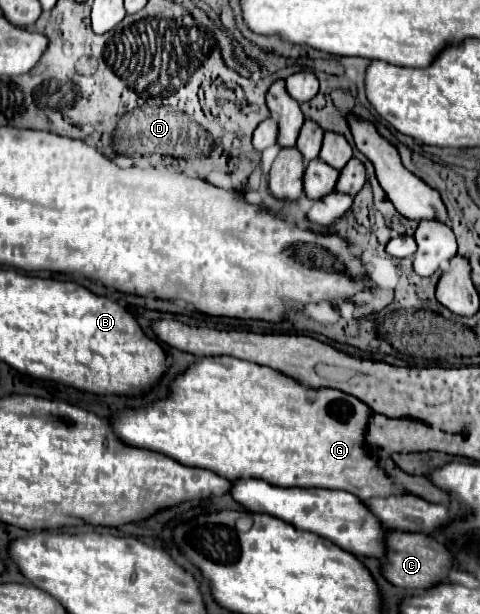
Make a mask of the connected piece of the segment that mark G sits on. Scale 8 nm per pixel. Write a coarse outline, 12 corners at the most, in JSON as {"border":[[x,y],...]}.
{"border":[[236,357],[112,419],[230,481],[410,495],[372,409]]}

